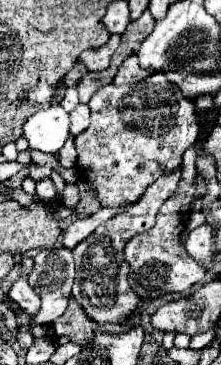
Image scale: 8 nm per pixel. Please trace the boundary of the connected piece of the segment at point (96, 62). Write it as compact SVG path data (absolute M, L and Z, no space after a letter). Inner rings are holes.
M112 34L110 40L106 42L106 46L84 50L84 52L80 54L80 60L86 64L88 70L94 70L94 72L104 70L104 68L110 64L110 58L112 58L112 54L116 52L118 44L120 44L120 36L118 36L118 34Z

